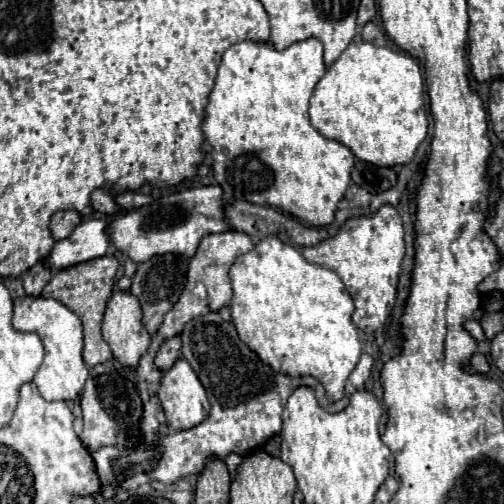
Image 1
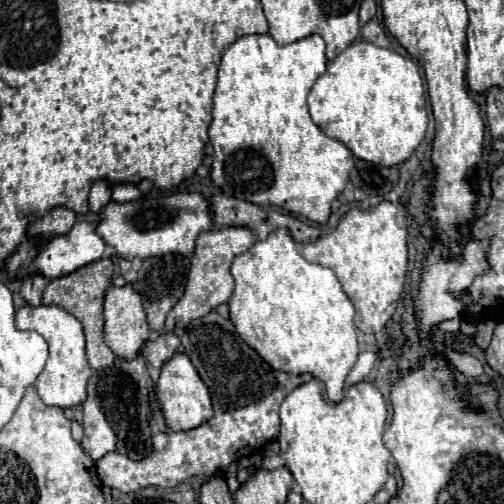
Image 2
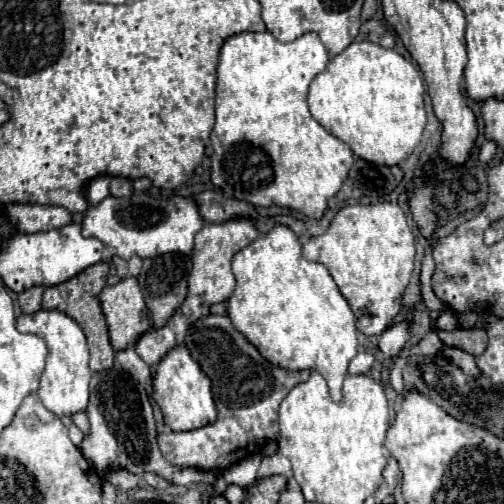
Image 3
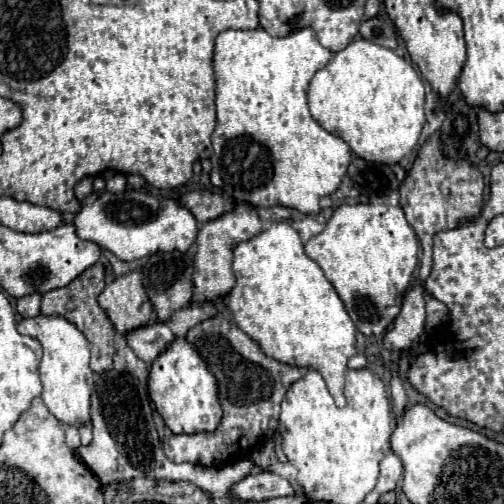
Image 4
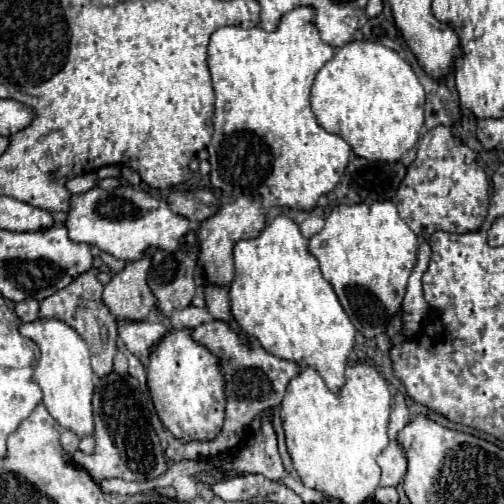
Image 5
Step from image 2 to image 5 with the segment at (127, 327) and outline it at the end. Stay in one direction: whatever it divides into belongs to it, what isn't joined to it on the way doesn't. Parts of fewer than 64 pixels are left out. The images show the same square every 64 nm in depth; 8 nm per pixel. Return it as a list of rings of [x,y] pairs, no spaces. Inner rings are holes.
[[[150,252],[142,260],[126,264],[126,268],[112,276],[104,286],[102,302],[110,308],[116,320],[146,320],[154,308],[156,298],[148,290],[146,274],[150,268]]]

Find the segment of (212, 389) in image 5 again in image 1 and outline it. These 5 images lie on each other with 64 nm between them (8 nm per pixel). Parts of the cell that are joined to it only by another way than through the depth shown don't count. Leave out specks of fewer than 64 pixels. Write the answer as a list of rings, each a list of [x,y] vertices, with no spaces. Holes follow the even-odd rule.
[[[178,360],[164,372],[158,390],[166,420],[174,430],[194,428],[208,416],[208,398],[198,376],[186,360]]]

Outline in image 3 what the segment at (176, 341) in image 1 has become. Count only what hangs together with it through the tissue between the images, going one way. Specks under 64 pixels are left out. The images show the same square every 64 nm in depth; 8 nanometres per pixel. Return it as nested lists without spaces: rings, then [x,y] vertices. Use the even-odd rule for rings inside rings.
[[[164,326],[160,330],[146,332],[138,340],[138,344],[134,346],[134,350],[140,354],[140,358],[146,364],[156,366],[174,346],[176,346],[176,336],[174,336],[174,332],[168,326]]]

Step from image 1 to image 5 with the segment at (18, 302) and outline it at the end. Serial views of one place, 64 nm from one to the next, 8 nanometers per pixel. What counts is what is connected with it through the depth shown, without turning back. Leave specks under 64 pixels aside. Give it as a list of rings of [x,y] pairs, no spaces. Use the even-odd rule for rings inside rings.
[[[48,318],[48,320],[34,320],[22,322],[20,334],[32,338],[42,356],[36,364],[34,380],[40,384],[44,394],[44,406],[48,408],[50,416],[62,426],[76,432],[80,438],[94,434],[94,418],[92,418],[92,392],[94,392],[94,372],[90,368],[90,352],[84,338],[70,328],[66,322]]]

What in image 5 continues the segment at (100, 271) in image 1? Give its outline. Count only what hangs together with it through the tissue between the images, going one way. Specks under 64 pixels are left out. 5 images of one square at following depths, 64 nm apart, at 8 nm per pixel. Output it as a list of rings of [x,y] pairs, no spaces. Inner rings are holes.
[[[90,268],[88,272],[80,274],[72,284],[68,284],[66,288],[58,290],[56,294],[48,296],[42,300],[40,304],[40,318],[58,318],[62,322],[66,322],[68,326],[72,326],[88,344],[90,348],[90,356],[92,356],[92,370],[102,378],[108,372],[112,372],[112,358],[116,354],[116,320],[110,314],[110,310],[102,304],[102,284],[98,280],[100,270],[98,268]]]

